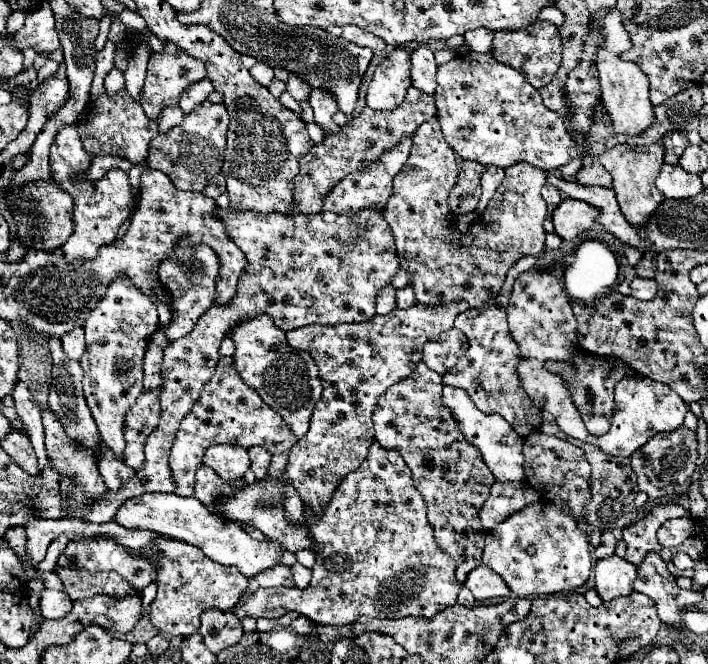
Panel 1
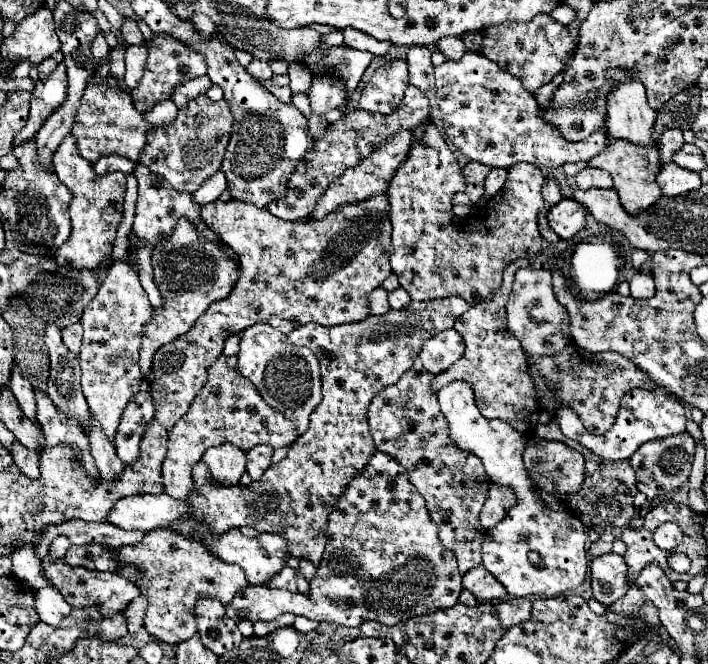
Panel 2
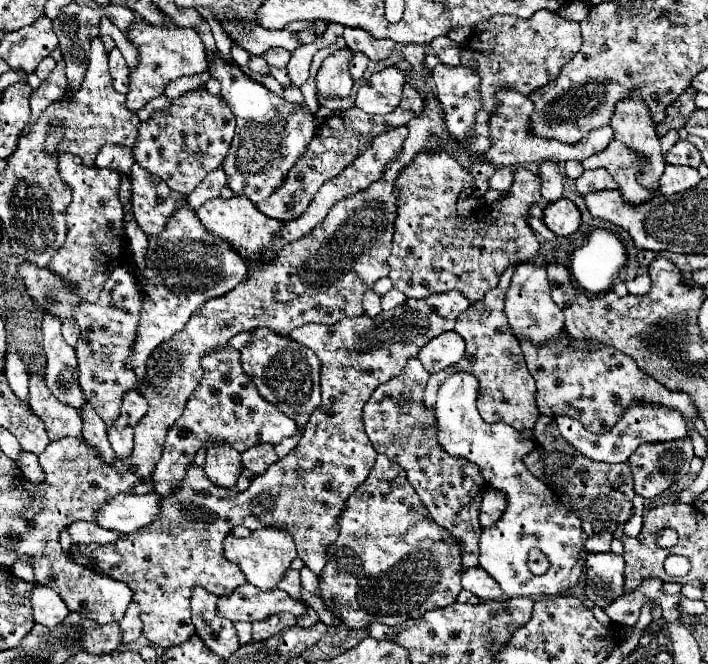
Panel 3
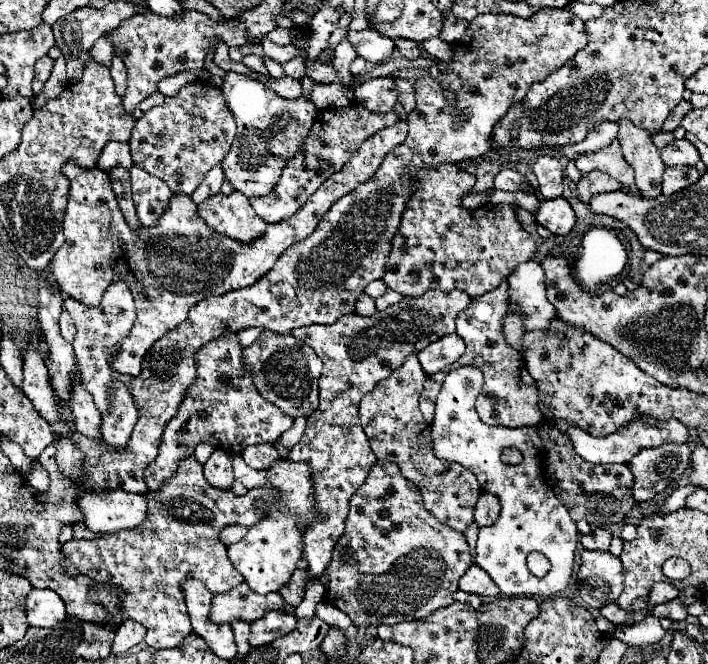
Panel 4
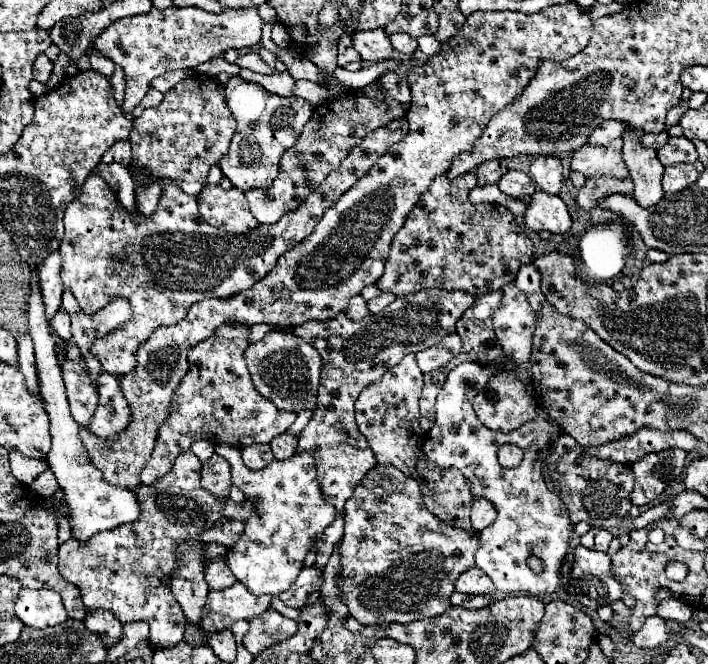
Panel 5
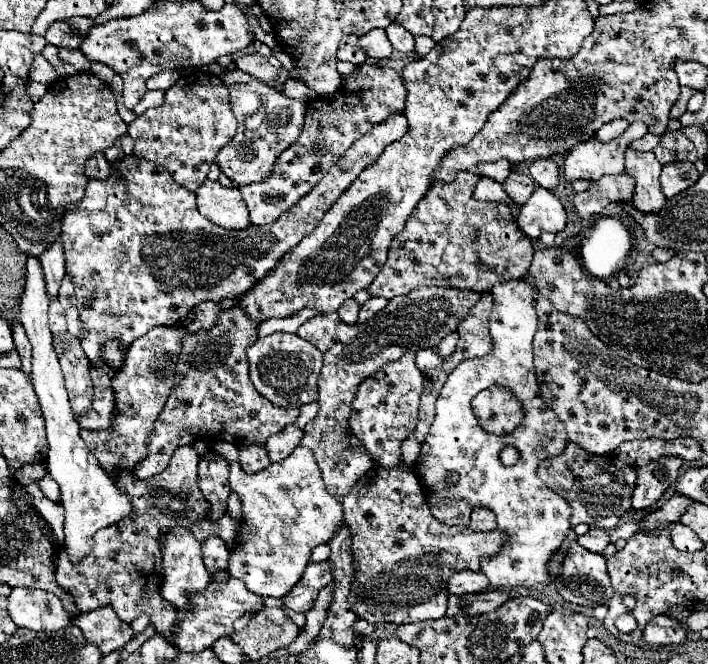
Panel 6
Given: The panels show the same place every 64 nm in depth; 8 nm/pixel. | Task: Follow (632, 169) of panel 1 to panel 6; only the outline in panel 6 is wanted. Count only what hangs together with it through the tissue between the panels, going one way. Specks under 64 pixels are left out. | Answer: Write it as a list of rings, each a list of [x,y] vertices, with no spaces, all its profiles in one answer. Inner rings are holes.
[[[630,124],[620,140],[598,142],[586,140],[584,144],[572,148],[572,152],[564,160],[562,174],[566,182],[576,180],[598,180],[604,174],[622,174],[624,172],[624,153],[632,140],[642,138],[646,134],[644,124]]]

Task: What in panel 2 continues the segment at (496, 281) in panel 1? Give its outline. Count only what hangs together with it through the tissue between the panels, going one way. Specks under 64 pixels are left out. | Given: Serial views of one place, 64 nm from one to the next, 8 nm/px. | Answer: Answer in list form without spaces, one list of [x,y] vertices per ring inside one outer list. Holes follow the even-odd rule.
[[[428,124],[424,136],[412,146],[408,160],[396,170],[396,176],[390,182],[388,198],[390,198],[390,220],[392,220],[392,246],[394,252],[390,256],[392,272],[400,280],[400,288],[404,288],[412,300],[434,300],[452,294],[460,294],[470,306],[476,306],[480,300],[486,300],[502,282],[502,270],[518,260],[532,258],[542,250],[542,238],[538,232],[538,212],[544,206],[544,198],[540,194],[544,184],[544,174],[526,162],[520,162],[508,170],[508,180],[504,188],[482,206],[482,212],[474,212],[470,218],[456,218],[452,212],[452,196],[465,188],[465,181],[452,150],[440,136],[436,124]]]

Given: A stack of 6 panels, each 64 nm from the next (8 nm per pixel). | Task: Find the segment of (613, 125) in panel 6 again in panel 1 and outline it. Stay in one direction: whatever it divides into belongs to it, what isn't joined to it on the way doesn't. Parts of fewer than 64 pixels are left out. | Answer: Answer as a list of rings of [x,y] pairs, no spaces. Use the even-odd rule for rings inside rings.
[[[476,52],[460,54],[450,62],[438,66],[436,78],[438,88],[434,98],[438,108],[438,122],[442,126],[446,142],[464,160],[476,160],[484,166],[494,164],[500,168],[508,168],[518,162],[528,162],[546,172],[554,172],[556,168],[572,162],[574,158],[580,158],[580,148],[576,148],[576,142],[570,138],[568,132],[564,132],[562,116],[542,104],[538,90],[528,84],[524,74],[516,72],[506,64],[500,64],[494,56]]]

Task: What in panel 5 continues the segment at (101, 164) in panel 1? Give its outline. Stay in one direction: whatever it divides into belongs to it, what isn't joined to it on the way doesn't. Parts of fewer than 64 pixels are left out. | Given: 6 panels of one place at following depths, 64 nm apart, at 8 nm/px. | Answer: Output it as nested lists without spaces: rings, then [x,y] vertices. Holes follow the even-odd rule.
[[[116,142],[104,156],[102,156],[104,162],[118,162],[122,166],[130,166],[132,158],[130,158],[130,142]]]

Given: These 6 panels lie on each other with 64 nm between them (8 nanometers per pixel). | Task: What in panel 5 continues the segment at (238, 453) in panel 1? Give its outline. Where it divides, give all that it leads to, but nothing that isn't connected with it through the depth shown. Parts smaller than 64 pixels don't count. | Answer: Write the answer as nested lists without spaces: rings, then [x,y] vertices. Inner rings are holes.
[[[212,454],[206,462],[202,462],[202,488],[212,492],[216,498],[226,498],[230,490],[230,464],[226,458]]]

